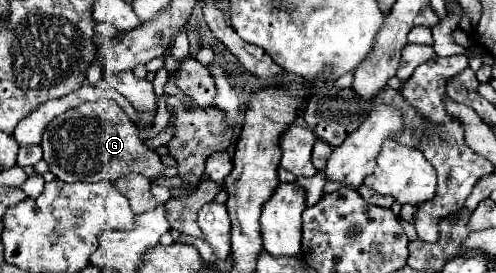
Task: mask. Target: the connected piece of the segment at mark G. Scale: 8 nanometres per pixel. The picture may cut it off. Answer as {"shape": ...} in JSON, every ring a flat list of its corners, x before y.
{"shape":[[109,98,71,108,49,122,43,132,43,158,55,178,63,182,115,182,127,174,143,174,149,180,163,178,163,162,139,138,139,128]]}

